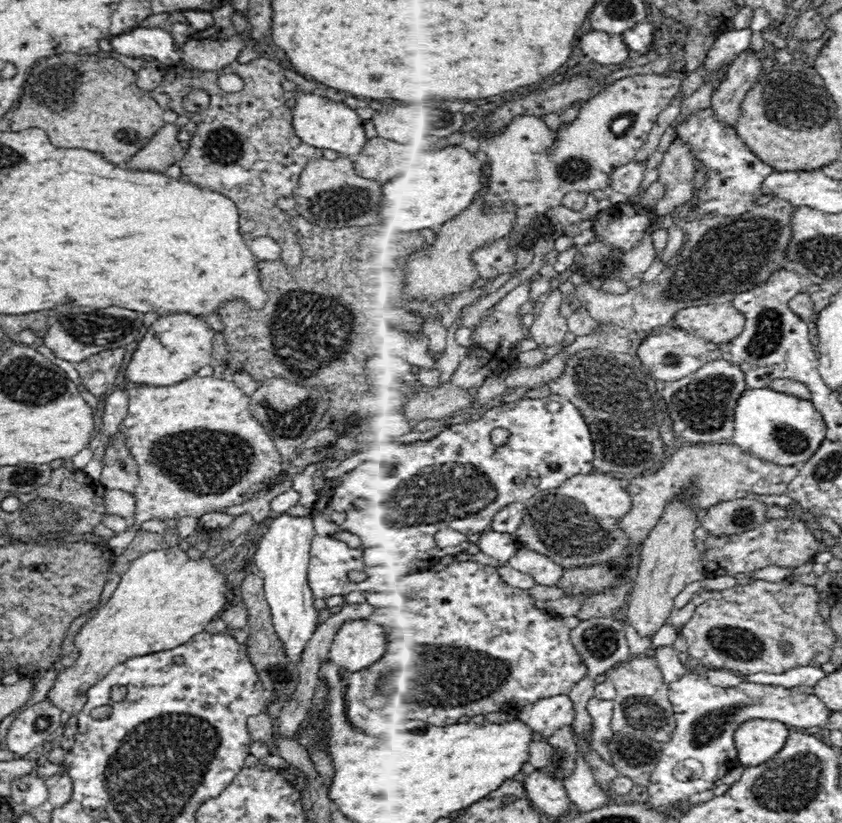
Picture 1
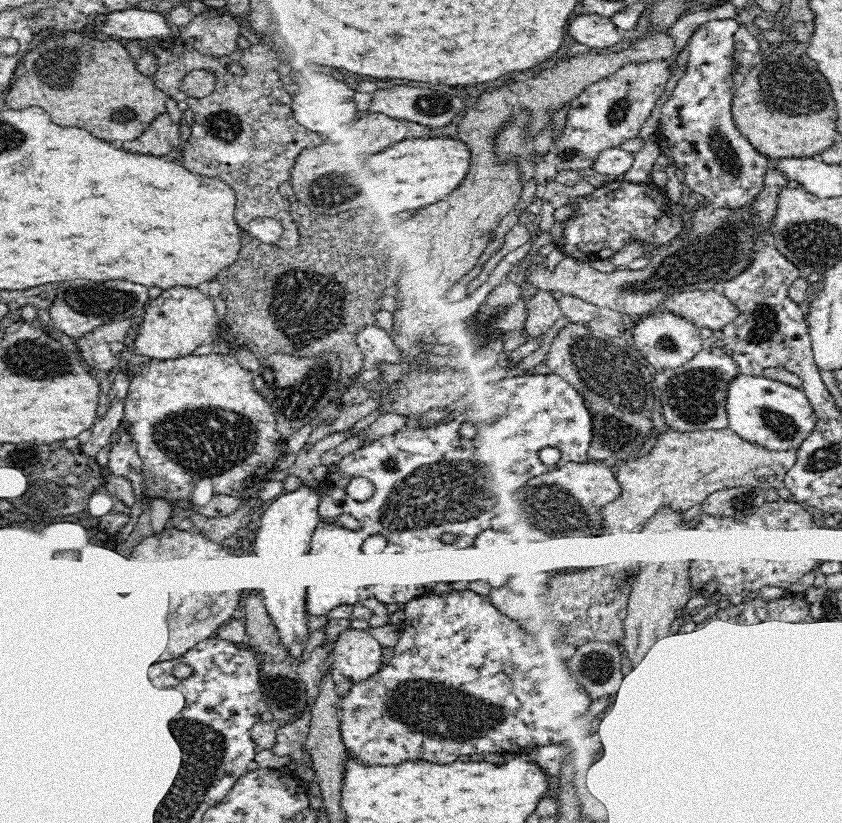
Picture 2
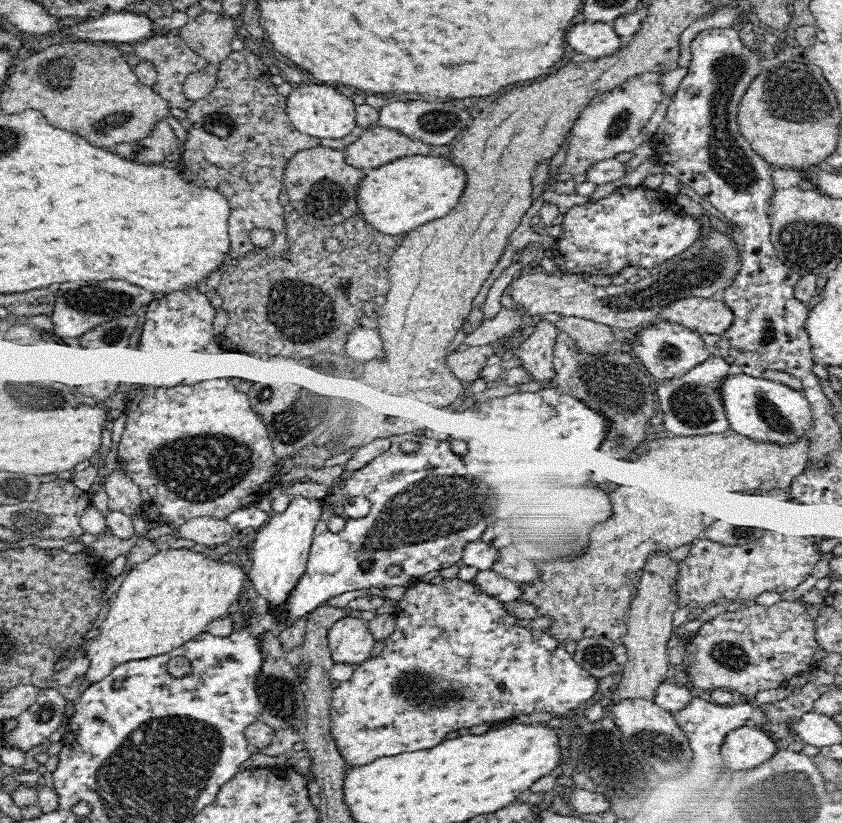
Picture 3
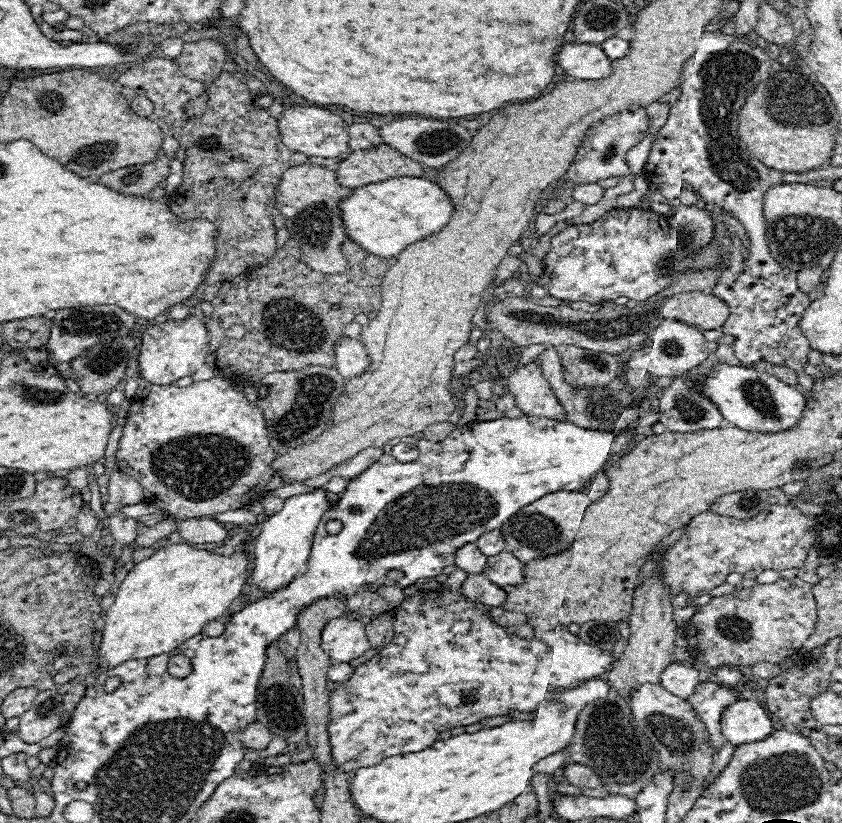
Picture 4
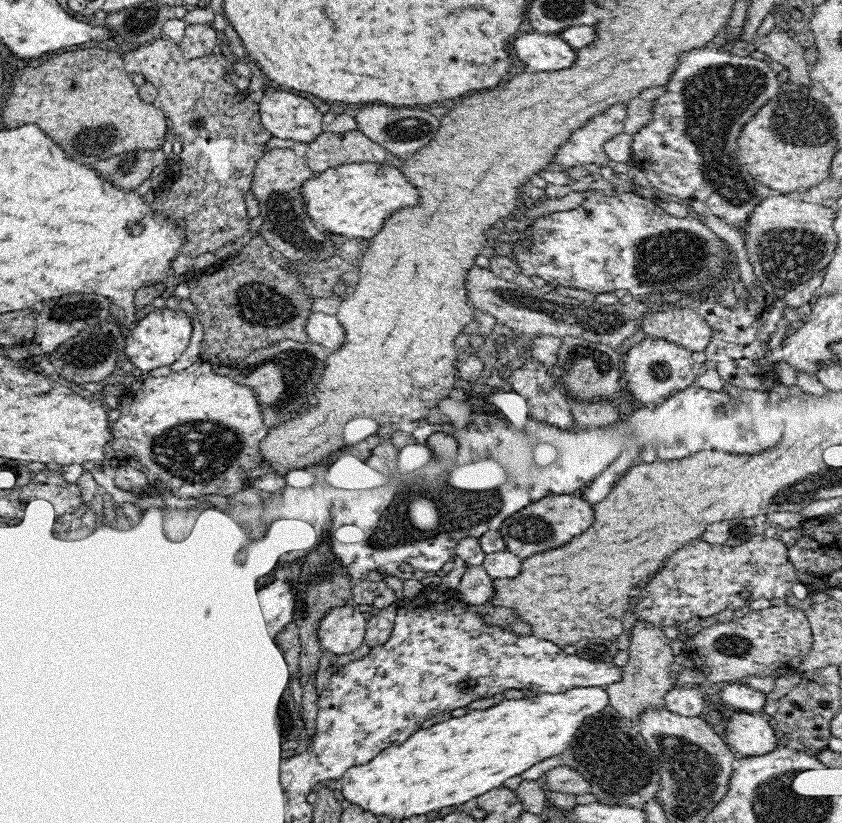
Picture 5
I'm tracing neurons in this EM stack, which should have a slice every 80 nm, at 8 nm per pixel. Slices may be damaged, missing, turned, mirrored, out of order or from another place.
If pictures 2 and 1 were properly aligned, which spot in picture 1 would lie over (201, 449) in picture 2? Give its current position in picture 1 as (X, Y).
(198, 468)

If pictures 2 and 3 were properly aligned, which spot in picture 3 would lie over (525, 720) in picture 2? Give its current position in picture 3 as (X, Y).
(520, 692)

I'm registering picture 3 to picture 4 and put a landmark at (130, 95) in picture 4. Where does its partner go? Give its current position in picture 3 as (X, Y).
(135, 69)

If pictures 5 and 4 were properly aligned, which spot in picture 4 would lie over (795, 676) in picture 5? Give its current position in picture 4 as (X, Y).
(788, 656)

